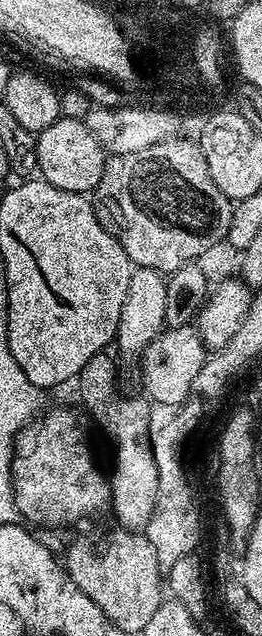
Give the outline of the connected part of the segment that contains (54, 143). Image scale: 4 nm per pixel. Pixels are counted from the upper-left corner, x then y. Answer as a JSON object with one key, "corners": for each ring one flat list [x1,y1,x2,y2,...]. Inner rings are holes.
{"corners":[[59,116,52,126,37,133,36,158,41,179,52,186,69,192,93,193,106,169,107,153,103,152,100,142,92,138,85,120,73,120]]}

